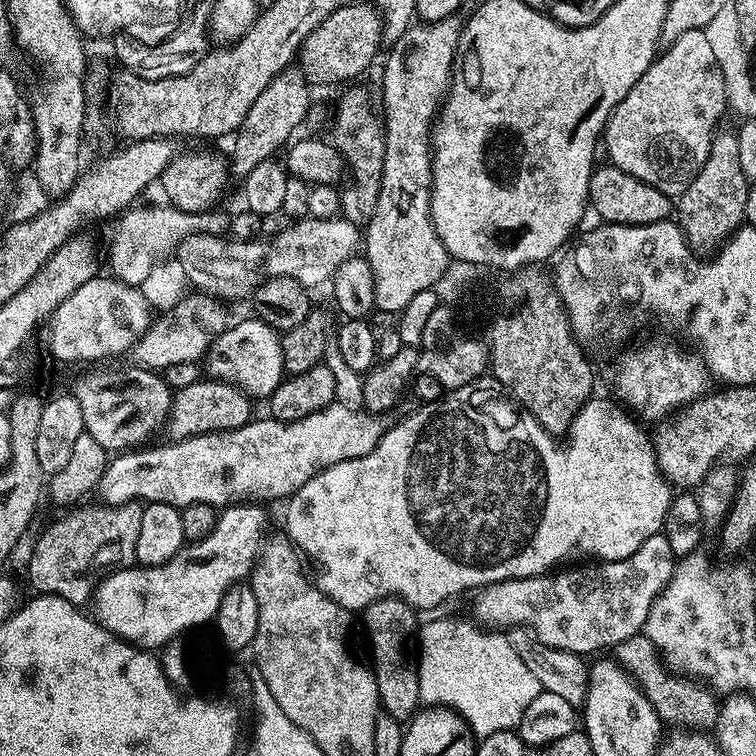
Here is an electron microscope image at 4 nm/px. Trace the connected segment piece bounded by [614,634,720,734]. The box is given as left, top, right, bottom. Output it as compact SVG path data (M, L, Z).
M637 634L623 640L614 649L614 660L623 668L625 675L640 688L640 693L654 706L661 725L673 724L673 729L697 734L715 729L720 713L717 697L707 687L690 678L670 674L648 636Z

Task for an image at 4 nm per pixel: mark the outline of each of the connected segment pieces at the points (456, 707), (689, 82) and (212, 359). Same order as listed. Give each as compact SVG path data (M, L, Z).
M432 620L419 625L419 636L421 701L457 712L468 723L473 737L513 731L526 714L526 706L542 690L538 678L518 658L518 650L499 631L483 630L464 620Z
M702 28L686 30L682 38L667 45L657 55L646 74L642 74L642 78L634 82L630 94L626 94L626 98L618 102L618 106L612 111L603 135L609 147L610 161L626 174L662 190L666 195L679 197L688 183L699 174L701 166L712 153L712 141L718 135L720 119L727 108L722 70L718 70L718 61L714 58L710 41L706 39Z
M259 318L233 323L208 348L202 368L213 380L221 380L240 388L249 398L267 398L274 394L286 373L282 362L281 333Z

